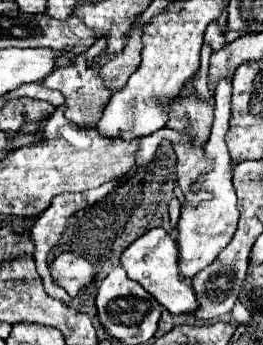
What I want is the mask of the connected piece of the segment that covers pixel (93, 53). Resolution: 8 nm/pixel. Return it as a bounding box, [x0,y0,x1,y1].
[40,41,114,127]

